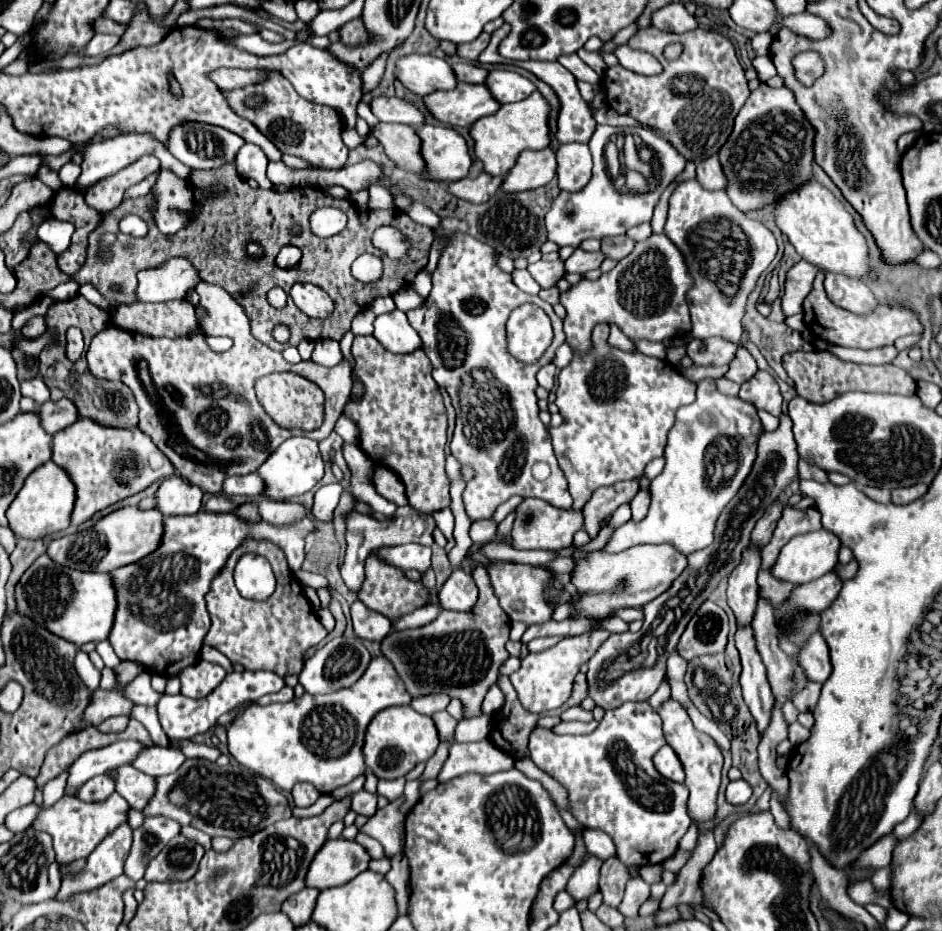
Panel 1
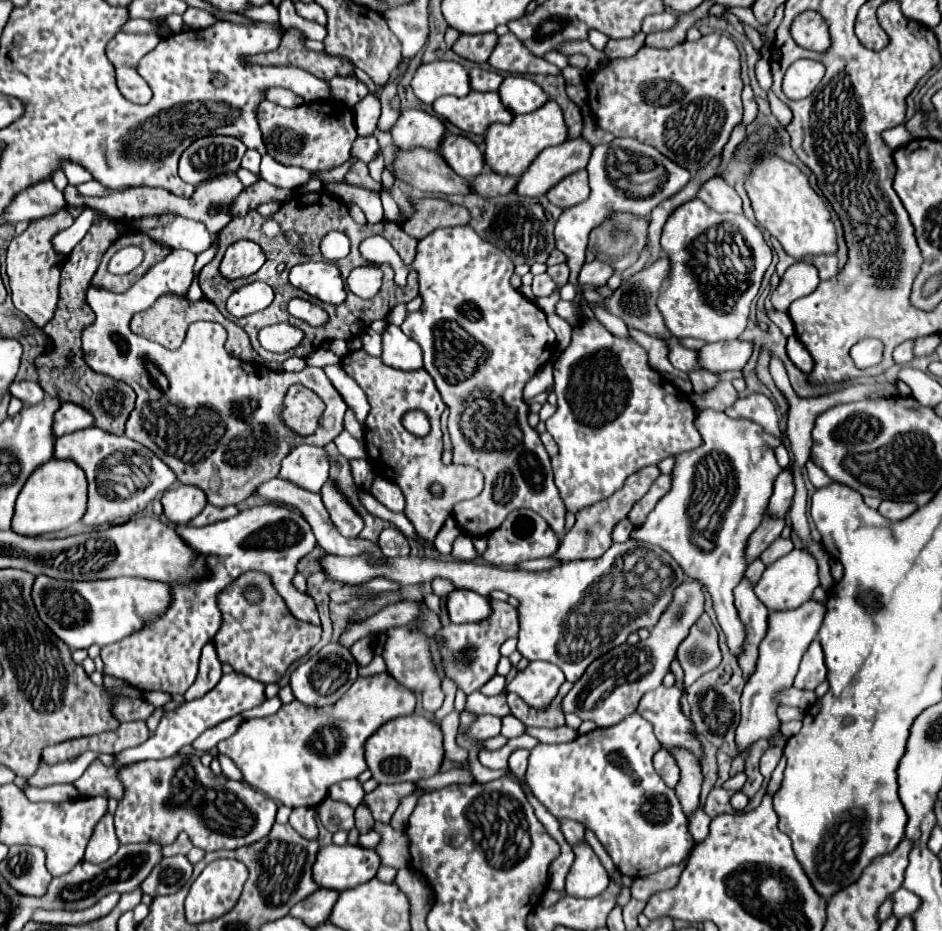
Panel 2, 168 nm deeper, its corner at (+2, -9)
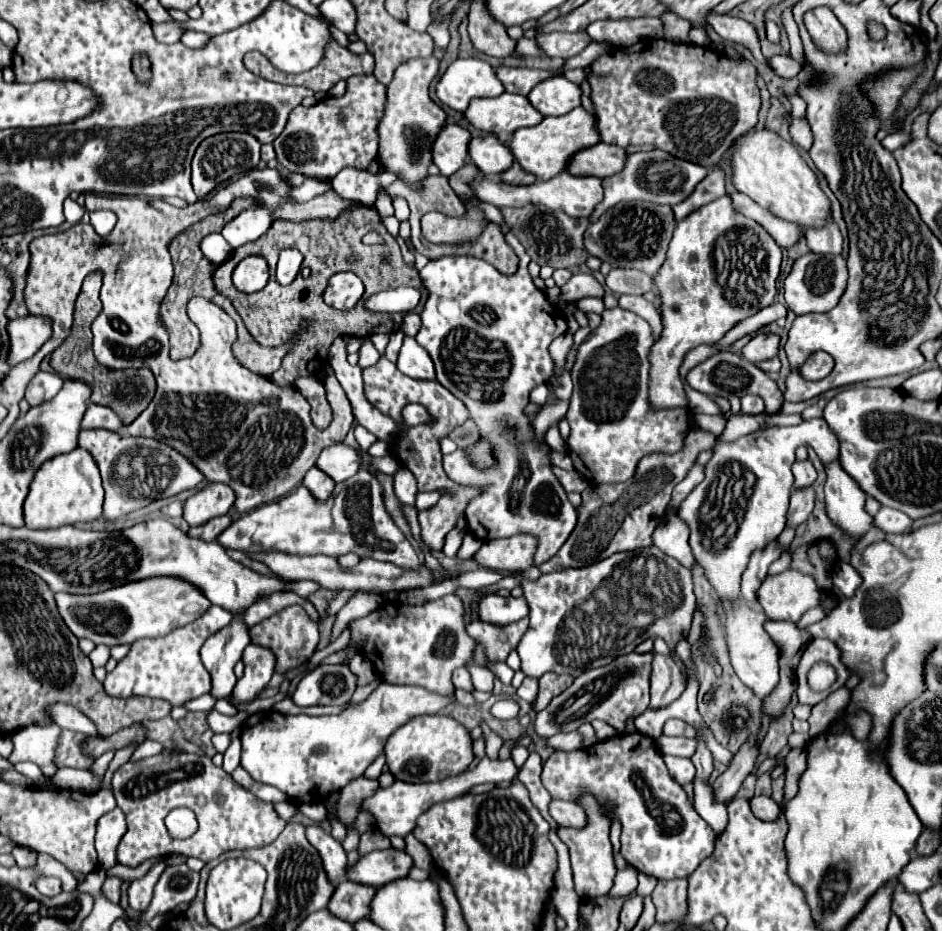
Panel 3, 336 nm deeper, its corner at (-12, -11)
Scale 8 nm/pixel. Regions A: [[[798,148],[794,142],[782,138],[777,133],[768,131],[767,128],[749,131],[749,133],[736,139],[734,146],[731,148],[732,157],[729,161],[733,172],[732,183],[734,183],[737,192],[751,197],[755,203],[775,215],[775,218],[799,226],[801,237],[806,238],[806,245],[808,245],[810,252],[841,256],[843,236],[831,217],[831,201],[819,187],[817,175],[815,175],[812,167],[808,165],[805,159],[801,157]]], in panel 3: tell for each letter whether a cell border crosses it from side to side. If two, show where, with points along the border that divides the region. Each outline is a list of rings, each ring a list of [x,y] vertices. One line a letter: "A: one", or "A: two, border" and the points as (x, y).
A: two, border (831, 217), (828, 224), (821, 229), (809, 229), (802, 236)

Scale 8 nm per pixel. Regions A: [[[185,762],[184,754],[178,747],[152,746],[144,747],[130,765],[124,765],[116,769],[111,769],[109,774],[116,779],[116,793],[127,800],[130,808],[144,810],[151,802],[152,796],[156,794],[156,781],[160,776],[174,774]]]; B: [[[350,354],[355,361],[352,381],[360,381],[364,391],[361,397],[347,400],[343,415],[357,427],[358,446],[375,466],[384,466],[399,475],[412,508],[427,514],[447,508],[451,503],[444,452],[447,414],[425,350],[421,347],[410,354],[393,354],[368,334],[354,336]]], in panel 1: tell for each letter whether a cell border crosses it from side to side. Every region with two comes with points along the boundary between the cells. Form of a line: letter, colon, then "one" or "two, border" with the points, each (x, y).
A: two, border (130, 765), (139, 771), (157, 777)
B: one

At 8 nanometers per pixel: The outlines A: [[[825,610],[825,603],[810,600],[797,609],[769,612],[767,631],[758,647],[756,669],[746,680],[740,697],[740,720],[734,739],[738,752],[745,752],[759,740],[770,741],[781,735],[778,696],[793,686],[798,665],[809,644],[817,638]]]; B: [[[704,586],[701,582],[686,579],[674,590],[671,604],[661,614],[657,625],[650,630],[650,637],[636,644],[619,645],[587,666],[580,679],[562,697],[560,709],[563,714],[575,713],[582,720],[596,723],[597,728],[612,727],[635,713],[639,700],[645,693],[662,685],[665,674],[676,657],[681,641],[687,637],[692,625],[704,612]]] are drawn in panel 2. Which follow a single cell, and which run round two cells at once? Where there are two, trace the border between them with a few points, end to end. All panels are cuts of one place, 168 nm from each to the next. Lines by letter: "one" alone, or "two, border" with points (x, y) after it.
A: one
B: one

